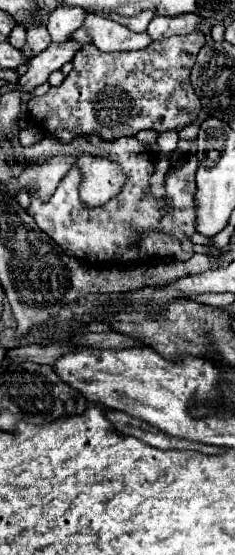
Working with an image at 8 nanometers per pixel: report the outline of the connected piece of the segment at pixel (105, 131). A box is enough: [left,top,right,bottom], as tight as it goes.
[30,33,204,139]

